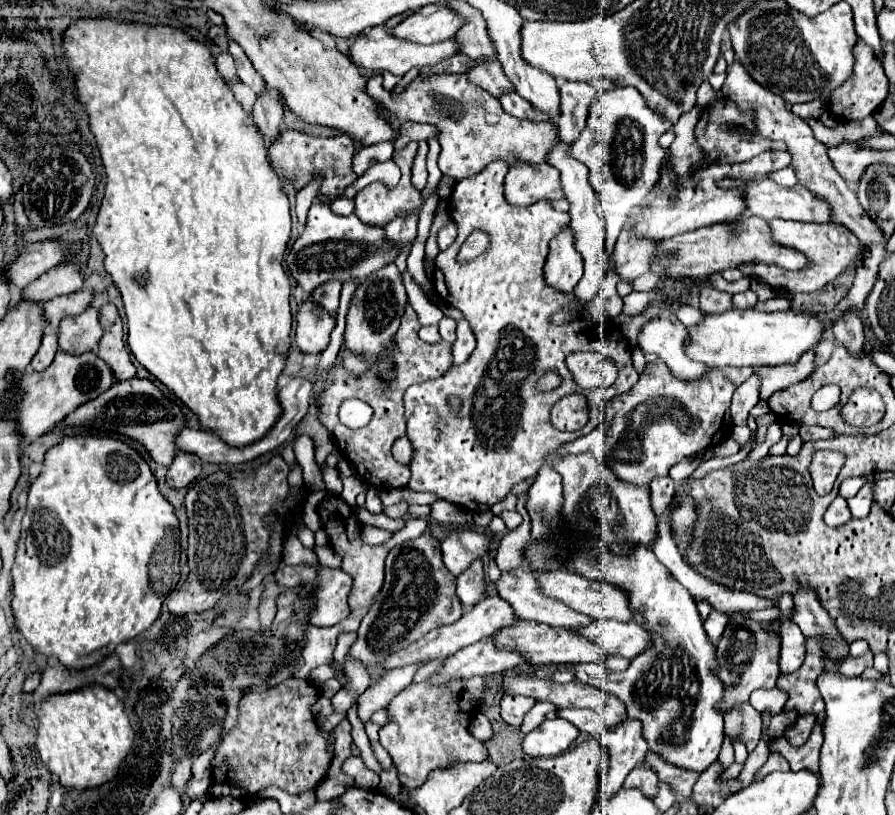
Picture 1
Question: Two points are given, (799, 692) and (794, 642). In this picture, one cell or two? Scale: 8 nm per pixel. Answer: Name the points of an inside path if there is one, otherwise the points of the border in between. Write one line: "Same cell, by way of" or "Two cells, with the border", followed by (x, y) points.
Two cells, with the border (780, 675), (792, 674), (792, 672), (796, 672), (796, 670), (799, 670), (801, 668), (802, 664), (804, 664), (804, 660), (806, 659), (807, 639)

